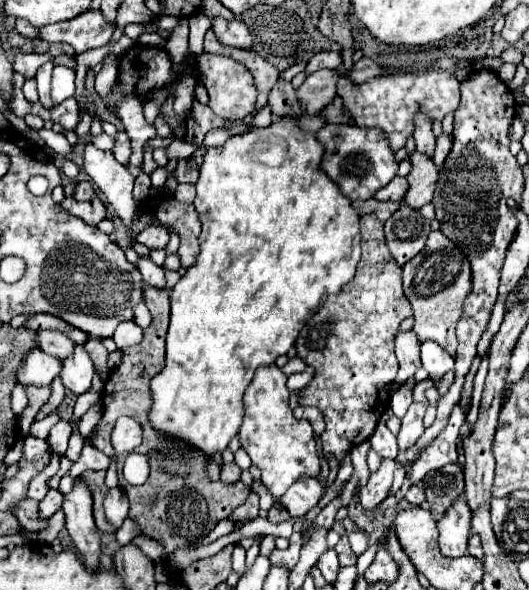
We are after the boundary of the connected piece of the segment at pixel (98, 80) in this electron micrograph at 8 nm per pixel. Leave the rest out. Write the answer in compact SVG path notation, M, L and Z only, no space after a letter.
M108 54L102 60L103 69L95 77L95 91L101 95L103 101L109 99L109 95L111 95L111 91L115 87L115 77L117 77L117 67L113 67L115 61L111 61L111 59L115 59L115 54Z

